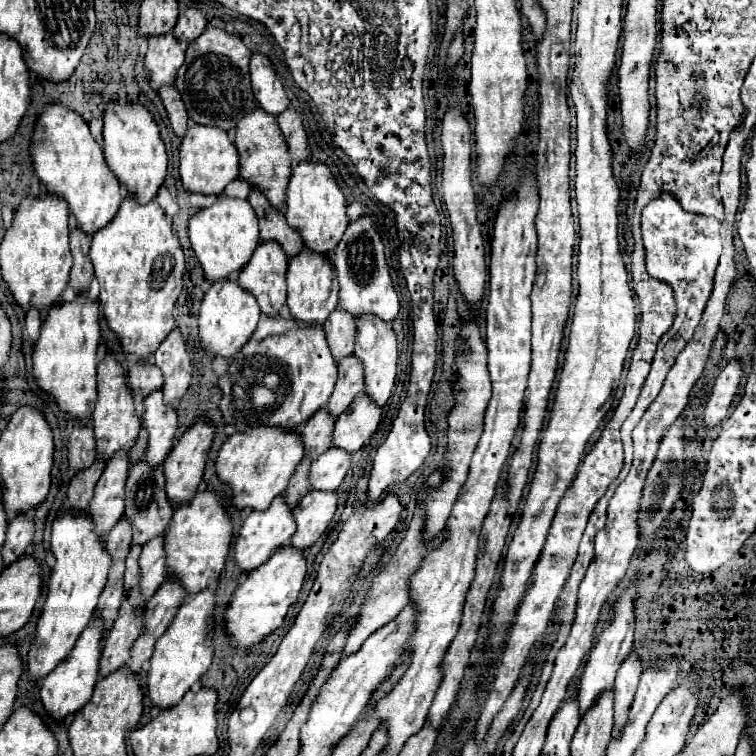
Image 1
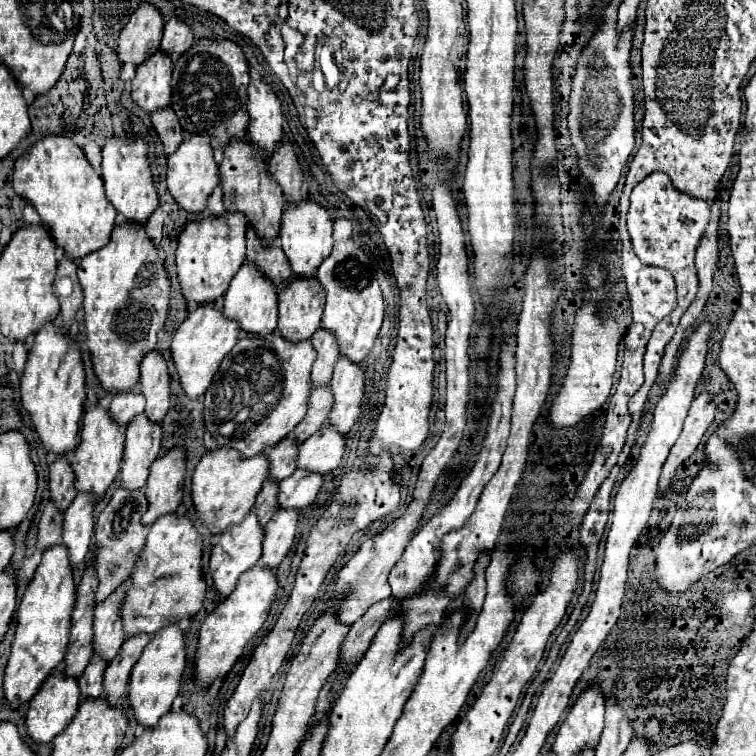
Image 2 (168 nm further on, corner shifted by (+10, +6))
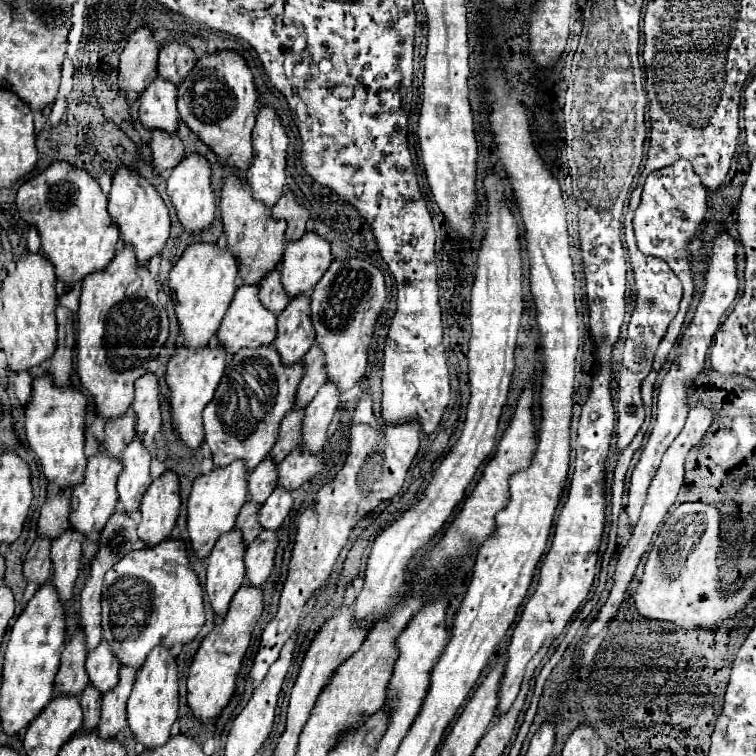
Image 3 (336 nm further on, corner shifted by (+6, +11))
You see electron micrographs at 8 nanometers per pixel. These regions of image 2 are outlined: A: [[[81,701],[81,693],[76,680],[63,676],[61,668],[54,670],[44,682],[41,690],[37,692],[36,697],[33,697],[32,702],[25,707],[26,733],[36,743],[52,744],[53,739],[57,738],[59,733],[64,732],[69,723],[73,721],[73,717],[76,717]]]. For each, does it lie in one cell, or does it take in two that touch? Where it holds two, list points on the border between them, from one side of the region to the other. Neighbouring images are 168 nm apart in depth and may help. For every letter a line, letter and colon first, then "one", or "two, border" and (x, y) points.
A: one

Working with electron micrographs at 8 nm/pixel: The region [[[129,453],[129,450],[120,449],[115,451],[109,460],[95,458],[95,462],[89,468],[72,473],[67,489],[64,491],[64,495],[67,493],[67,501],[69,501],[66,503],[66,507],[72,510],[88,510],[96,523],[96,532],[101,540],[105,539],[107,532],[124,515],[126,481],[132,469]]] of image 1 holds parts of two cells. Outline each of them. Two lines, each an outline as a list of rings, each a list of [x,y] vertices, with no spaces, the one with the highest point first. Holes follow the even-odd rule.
[[[120,449],[105,461],[106,465],[89,502],[88,513],[96,523],[96,532],[101,540],[124,515],[126,481],[132,469],[129,453],[129,450]]]
[[[95,458],[95,462],[89,468],[72,473],[67,489],[64,491],[69,501],[66,507],[72,510],[88,510],[95,486],[105,465],[106,462],[102,458]]]

